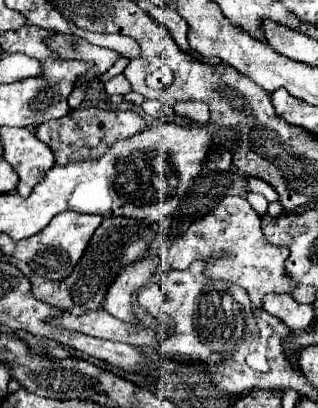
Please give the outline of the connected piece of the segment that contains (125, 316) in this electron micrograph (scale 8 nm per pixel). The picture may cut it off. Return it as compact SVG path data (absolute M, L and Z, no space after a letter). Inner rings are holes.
M143 256L137 258L135 264L125 266L115 278L115 282L111 282L103 302L103 310L107 310L109 314L113 314L123 322L131 322L131 318L137 320L131 298L139 288L149 284L151 276L157 270L159 270L159 256Z

